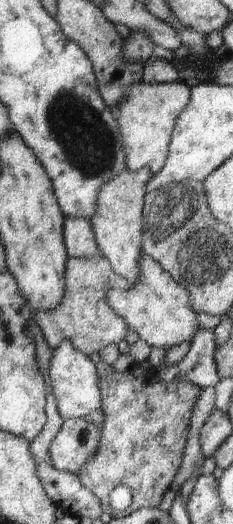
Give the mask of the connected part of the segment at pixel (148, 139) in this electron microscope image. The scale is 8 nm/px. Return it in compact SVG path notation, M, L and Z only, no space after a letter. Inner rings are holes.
M139 83L131 84L123 99L111 109L118 123L125 154L125 165L131 171L148 167L152 174L163 166L168 154L174 123L189 103L190 87L185 83Z

